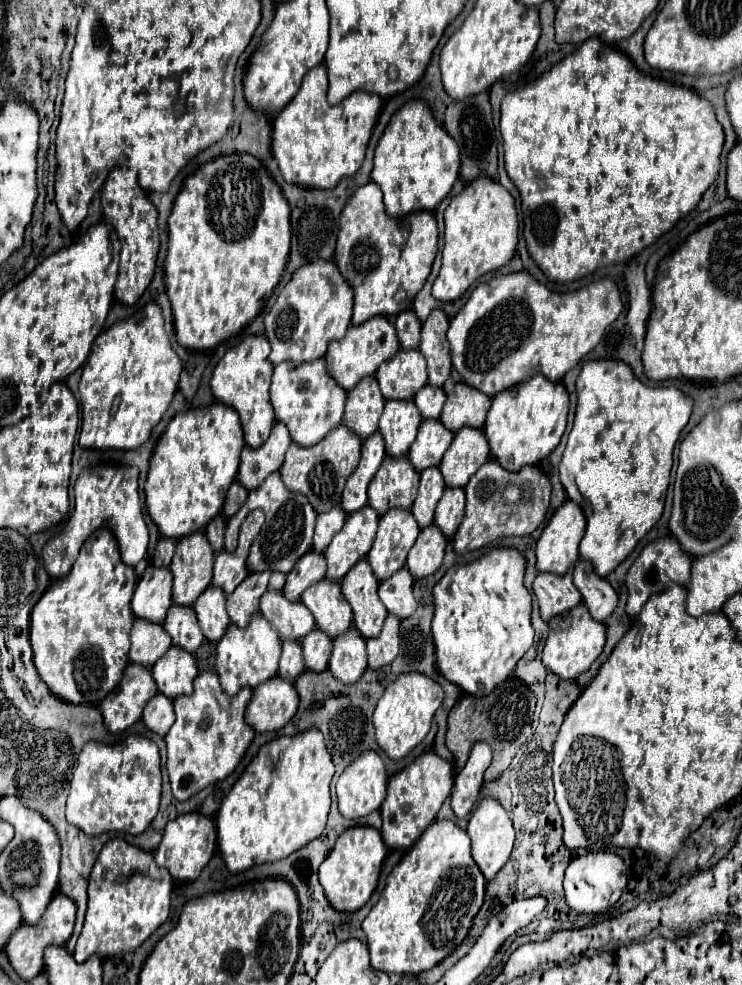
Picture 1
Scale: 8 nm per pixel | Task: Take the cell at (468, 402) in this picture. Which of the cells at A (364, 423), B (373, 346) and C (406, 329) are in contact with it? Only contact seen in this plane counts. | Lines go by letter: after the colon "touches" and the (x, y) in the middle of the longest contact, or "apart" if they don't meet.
A: apart
B: apart
C: apart

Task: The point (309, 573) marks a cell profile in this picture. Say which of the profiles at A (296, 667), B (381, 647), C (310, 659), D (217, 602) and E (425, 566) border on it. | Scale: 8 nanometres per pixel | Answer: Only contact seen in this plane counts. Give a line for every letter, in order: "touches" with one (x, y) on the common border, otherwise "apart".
A: apart
B: apart
C: apart
D: apart
E: apart

